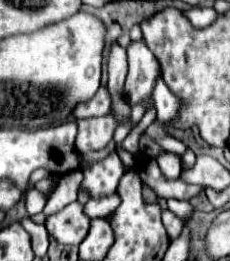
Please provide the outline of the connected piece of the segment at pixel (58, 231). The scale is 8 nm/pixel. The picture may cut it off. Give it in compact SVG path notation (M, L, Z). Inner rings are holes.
M71 203L59 213L47 217L45 227L49 235L61 245L79 245L89 231L89 219L83 213L81 203Z

